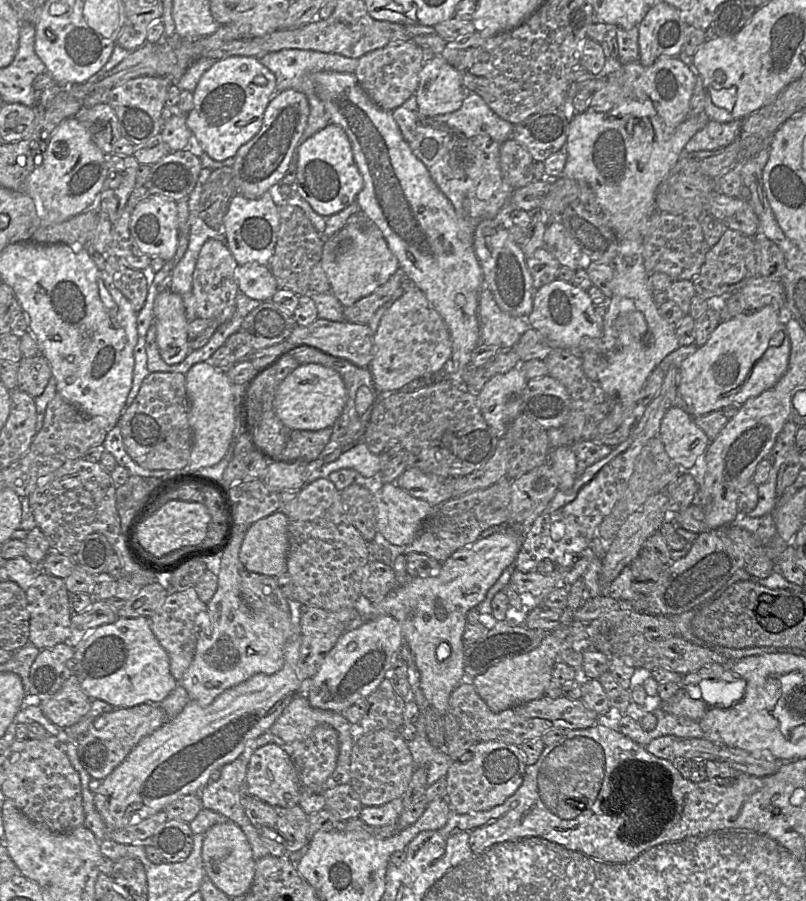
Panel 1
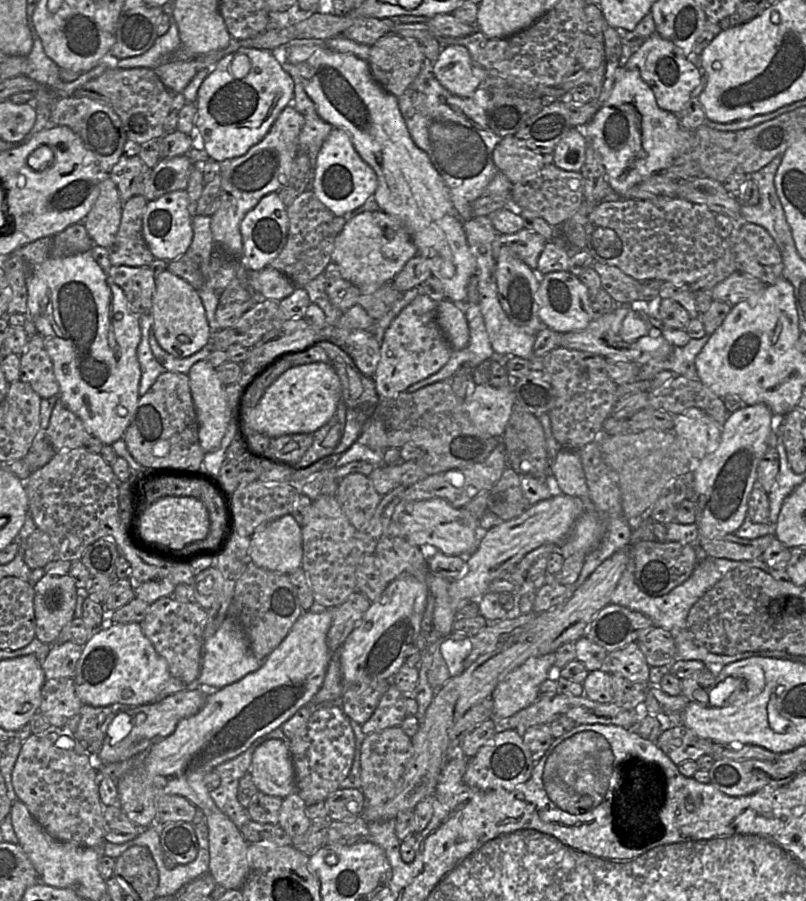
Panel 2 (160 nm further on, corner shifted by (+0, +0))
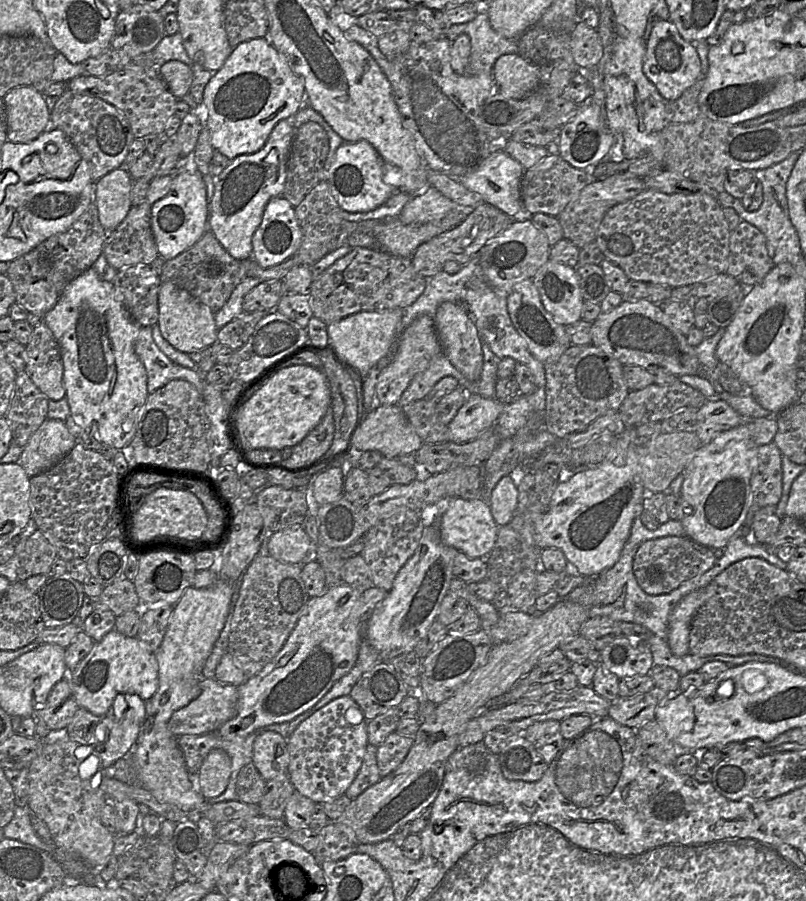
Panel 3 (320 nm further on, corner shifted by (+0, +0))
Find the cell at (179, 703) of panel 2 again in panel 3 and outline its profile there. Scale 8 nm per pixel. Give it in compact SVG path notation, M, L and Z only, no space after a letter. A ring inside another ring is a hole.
M205 678L201 681L201 689L196 699L170 718L169 729L175 736L217 732L237 714L238 686Z

